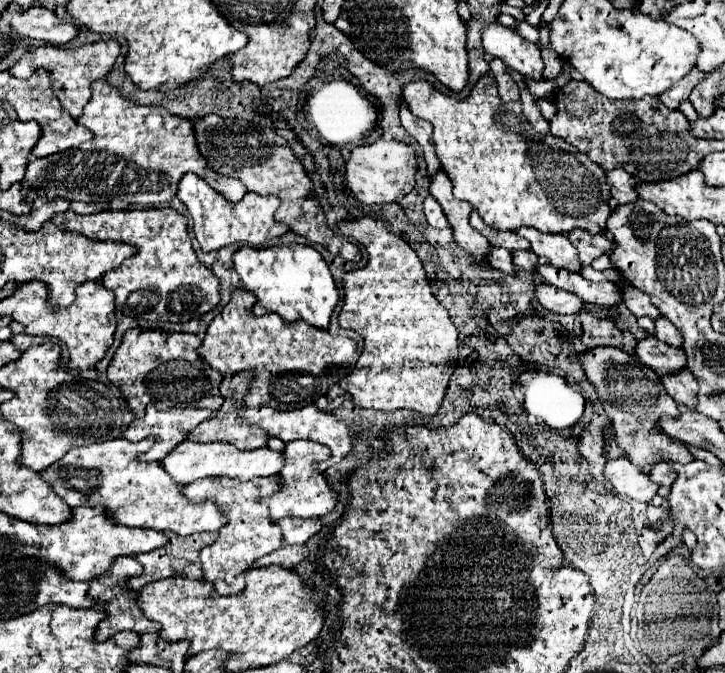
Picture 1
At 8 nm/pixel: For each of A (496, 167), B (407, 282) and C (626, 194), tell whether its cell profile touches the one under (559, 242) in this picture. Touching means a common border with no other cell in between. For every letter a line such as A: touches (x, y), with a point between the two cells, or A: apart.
A: touches (539, 229)
B: apart
C: apart

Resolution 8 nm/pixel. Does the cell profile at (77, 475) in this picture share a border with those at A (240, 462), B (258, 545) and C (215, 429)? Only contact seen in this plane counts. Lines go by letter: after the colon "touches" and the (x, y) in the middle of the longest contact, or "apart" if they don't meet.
A: touches (167, 475)
B: touches (205, 501)
C: apart

